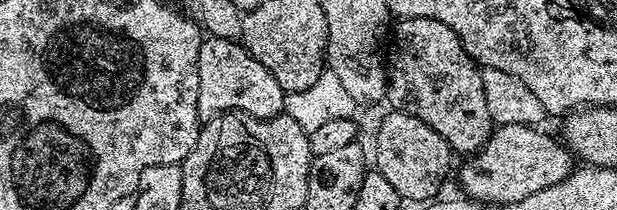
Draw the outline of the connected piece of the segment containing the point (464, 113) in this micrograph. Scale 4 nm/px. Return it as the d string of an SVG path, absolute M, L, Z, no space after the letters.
M410 18L400 20L397 25L391 33L390 51L386 56L387 103L392 103L391 107L397 112L405 112L426 122L430 130L438 130L438 134L446 138L453 153L475 154L479 152L494 131L490 110L486 110L486 94L482 94L480 65L468 53L466 46L462 46L458 34L454 34L454 30L450 30L450 26L444 25L443 22L434 22L434 18Z

